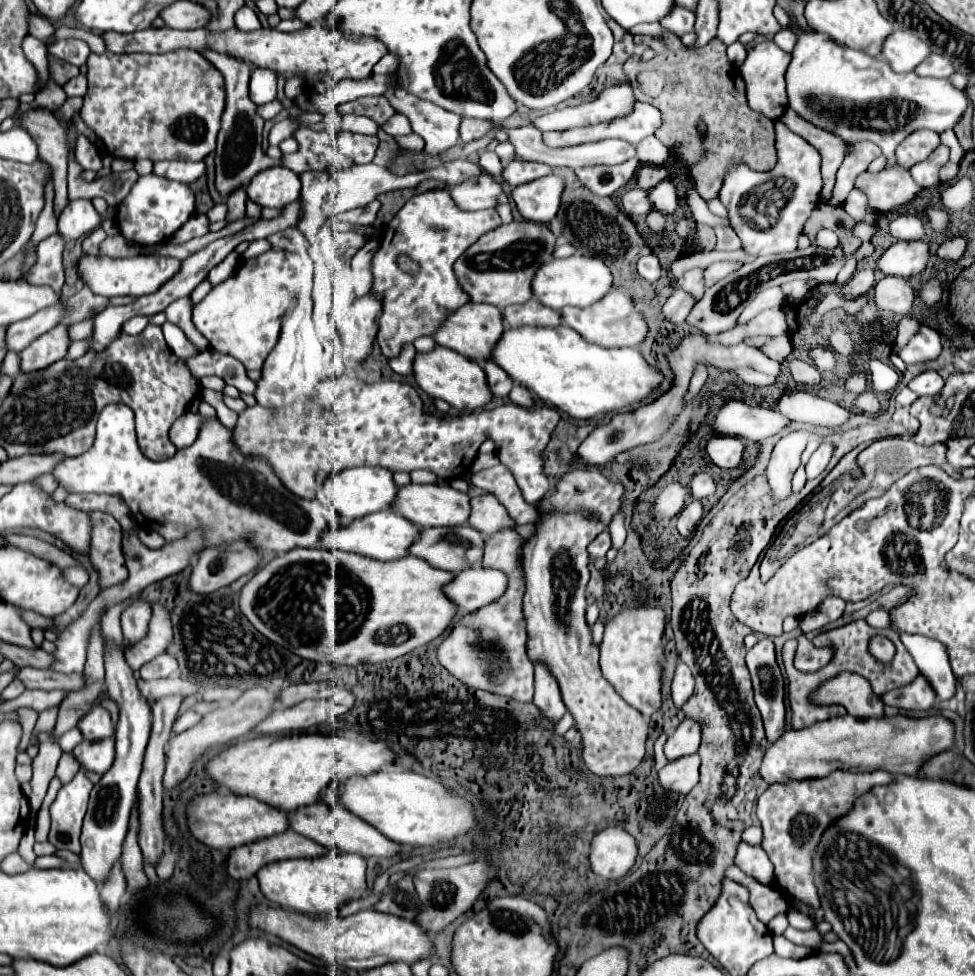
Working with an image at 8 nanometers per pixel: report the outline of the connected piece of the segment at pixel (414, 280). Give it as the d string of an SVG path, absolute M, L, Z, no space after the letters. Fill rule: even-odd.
M446 189L414 196L392 218L388 230L384 230L380 248L372 258L372 294L382 302L376 342L388 360L396 358L402 348L412 344L416 338L434 336L450 312L458 310L460 304L470 302L454 276L454 262L462 252L466 252L466 248L470 248L470 244L500 224L502 220L496 210L460 210L454 206L454 200ZM428 210L432 210L432 216L428 216ZM400 254L406 254L418 264L414 274L408 274L398 266L396 258Z

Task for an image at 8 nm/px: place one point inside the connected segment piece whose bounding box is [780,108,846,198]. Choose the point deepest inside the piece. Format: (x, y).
(832, 149)

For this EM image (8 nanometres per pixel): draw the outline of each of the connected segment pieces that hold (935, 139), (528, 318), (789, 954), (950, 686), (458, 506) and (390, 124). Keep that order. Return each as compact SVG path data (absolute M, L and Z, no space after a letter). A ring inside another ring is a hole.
M918 130L912 132L898 148L896 148L896 160L900 166L912 168L914 164L926 160L930 152L940 146L940 134L930 130Z
M530 298L526 304L504 308L504 320L506 320L506 326L510 326L510 328L520 328L520 326L554 328L554 326L562 324L562 314L558 310L550 310L544 304L538 304L538 300Z
M774 936L774 952L782 958L806 958L810 956L814 950L806 948L806 946L798 946L792 944L790 940L786 940L784 936Z
M898 632L902 644L912 654L920 672L934 686L938 700L950 700L956 694L956 676L948 664L946 650L940 642L928 640L926 636L916 636L908 632Z
M408 484L402 486L398 492L398 500L394 508L408 520L412 520L420 528L434 528L434 526L462 526L470 518L470 496L458 492L450 486L436 486L436 484Z
M404 114L392 116L392 118L382 126L382 130L384 130L386 134L390 134L390 136L404 136L404 134L410 134L410 132L412 132L410 122L408 122L408 118L406 118Z

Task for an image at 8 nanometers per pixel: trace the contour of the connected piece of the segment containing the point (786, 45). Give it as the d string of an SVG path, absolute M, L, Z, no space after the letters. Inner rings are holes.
M784 28L784 30L780 30L772 40L774 40L784 52L790 54L790 52L794 50L794 44L796 44L798 38L796 38L796 34L794 34L790 28Z

